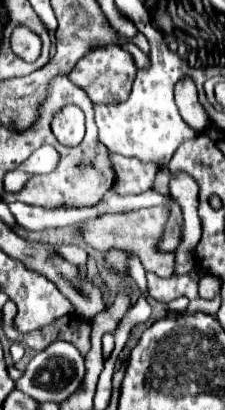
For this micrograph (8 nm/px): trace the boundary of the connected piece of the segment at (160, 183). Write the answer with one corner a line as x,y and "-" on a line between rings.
162,167
155,177
152,188
157,192
166,195
169,192
168,189
169,181
170,181
170,174
168,168

